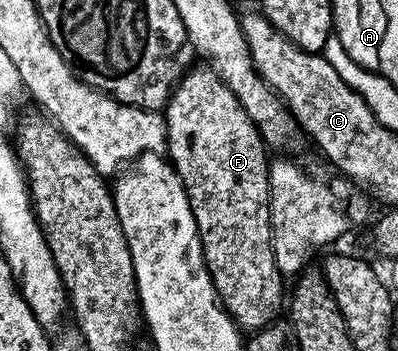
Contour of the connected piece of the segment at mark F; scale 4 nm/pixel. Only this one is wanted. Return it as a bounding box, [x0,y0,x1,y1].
[164,67,284,331]

